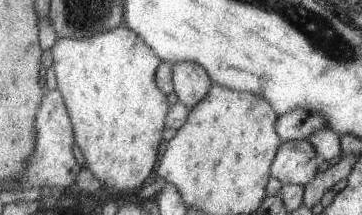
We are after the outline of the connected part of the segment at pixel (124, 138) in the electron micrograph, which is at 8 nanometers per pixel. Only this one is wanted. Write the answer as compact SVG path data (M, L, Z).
M122 24L116 29L94 34L89 38L72 39L72 38L57 38L53 48L51 49L53 57L53 68L57 76L57 89L60 90L65 101L65 106L68 115L71 117L73 132L75 135L75 143L80 147L82 155L84 155L85 167L88 168L96 177L100 179L104 186L112 189L114 193L122 195L122 193L138 193L144 185L144 180L148 179L152 172L156 170L156 161L158 161L158 147L163 142L163 129L166 125L167 115L169 112L168 99L166 94L158 89L158 84L155 78L157 67L160 65L161 59L152 51L151 47L146 45L146 42L128 26Z

